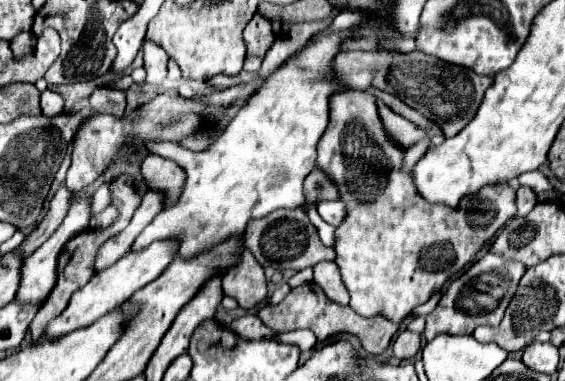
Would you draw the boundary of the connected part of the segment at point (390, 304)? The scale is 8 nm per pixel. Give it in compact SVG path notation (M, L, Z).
M345 90L337 92L337 96L329 102L329 128L317 144L317 166L325 174L333 176L341 190L341 200L345 200L349 208L345 222L337 228L335 262L341 268L343 282L351 294L349 306L355 312L361 316L385 316L387 320L399 324L413 312L413 308L427 302L431 294L441 292L443 284L471 264L473 256L485 246L485 242L489 242L495 232L515 216L515 190L507 182L501 182L495 186L485 186L473 196L465 196L457 208L431 206L417 196L411 172L401 170L403 152L385 134L377 114L375 96L361 90Z

